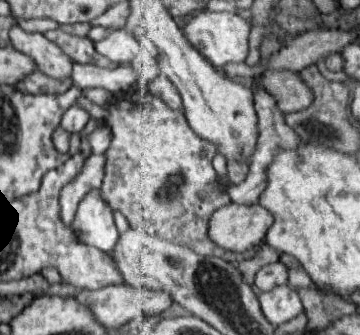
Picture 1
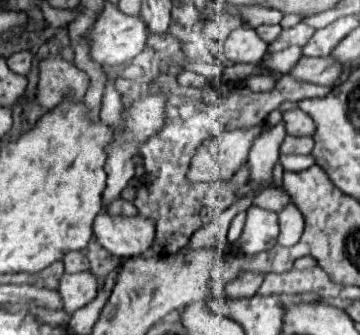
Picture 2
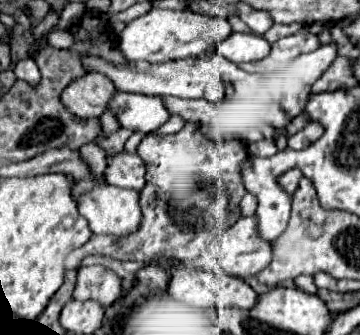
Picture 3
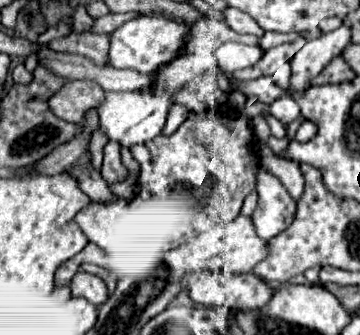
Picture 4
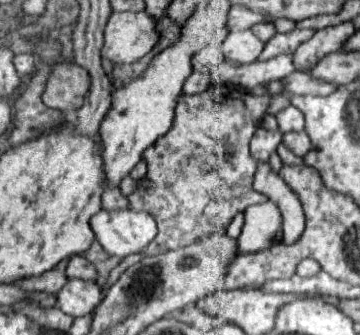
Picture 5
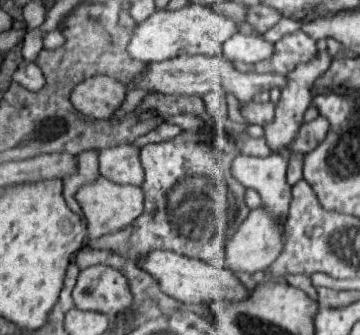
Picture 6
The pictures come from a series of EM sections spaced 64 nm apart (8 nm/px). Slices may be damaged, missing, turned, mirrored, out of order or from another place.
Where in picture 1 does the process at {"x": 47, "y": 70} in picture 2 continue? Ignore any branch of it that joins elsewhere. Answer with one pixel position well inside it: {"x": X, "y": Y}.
{"x": 290, "y": 95}

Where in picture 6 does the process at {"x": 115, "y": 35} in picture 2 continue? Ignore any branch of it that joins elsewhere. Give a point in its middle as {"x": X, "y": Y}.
{"x": 195, "y": 30}

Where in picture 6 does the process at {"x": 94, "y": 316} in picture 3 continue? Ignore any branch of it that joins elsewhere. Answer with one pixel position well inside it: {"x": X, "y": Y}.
{"x": 81, "y": 325}

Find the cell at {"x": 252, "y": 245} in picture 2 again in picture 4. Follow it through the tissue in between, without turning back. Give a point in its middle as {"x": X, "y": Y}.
{"x": 276, "y": 210}

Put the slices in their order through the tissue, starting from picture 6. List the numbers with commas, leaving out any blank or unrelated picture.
6, 3, 4, 1, 5, 2

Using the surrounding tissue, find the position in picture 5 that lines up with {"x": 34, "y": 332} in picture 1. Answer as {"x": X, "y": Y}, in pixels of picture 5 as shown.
{"x": 325, "y": 332}

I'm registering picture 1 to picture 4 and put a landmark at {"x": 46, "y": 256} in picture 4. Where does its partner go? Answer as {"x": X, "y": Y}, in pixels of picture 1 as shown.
{"x": 308, "y": 248}

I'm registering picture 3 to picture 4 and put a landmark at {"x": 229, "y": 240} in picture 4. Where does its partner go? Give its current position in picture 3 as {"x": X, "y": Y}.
{"x": 224, "y": 248}

